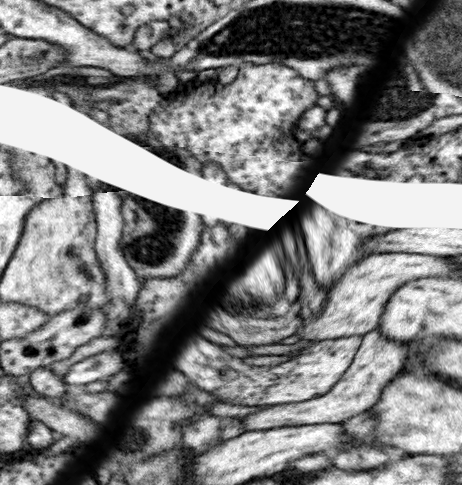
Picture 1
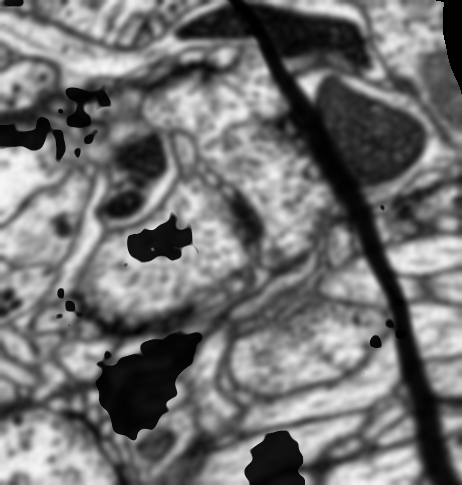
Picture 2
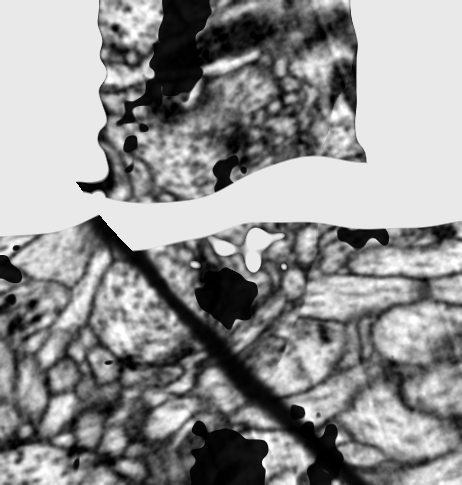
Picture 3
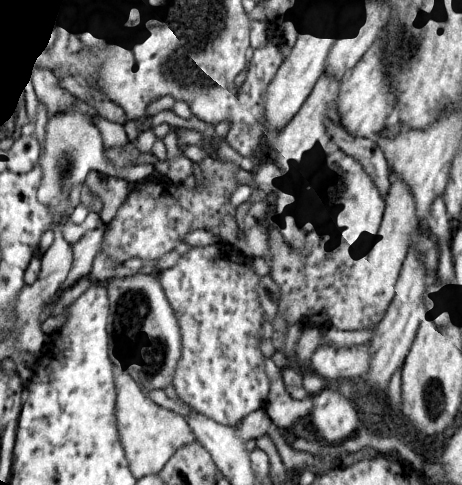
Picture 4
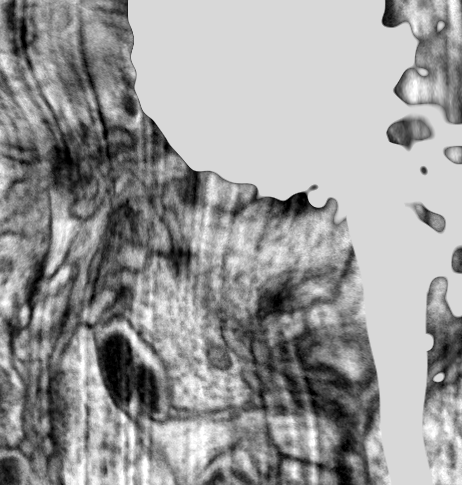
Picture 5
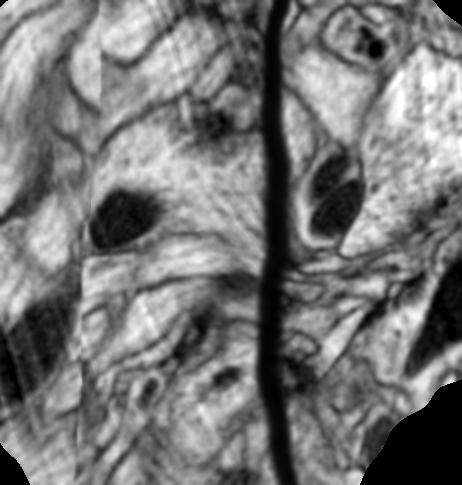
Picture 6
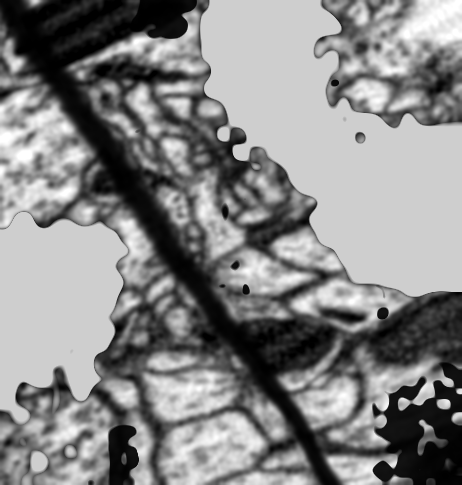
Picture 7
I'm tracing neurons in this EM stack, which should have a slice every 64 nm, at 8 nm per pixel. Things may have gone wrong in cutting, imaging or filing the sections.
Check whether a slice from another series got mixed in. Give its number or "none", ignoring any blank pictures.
none

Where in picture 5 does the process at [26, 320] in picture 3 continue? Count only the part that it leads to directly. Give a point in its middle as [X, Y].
[230, 474]

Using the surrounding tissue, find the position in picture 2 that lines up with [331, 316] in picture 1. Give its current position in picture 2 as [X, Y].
[360, 282]

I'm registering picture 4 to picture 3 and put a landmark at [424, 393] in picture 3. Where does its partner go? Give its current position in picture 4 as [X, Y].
[423, 102]

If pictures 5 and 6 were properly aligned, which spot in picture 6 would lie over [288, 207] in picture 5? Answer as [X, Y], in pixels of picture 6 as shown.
[147, 210]

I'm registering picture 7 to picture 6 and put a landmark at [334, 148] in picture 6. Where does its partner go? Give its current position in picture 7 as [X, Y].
[95, 201]

